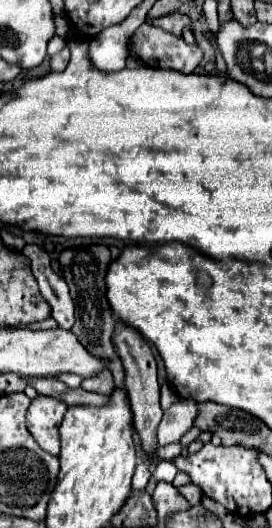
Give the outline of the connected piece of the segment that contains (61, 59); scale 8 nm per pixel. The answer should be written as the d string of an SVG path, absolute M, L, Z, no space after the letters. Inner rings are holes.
M64 48L62 52L58 52L58 54L54 54L54 56L52 56L50 66L52 66L52 70L54 70L54 72L64 72L64 68L68 66L68 62L70 62L70 50L68 50L68 48Z

